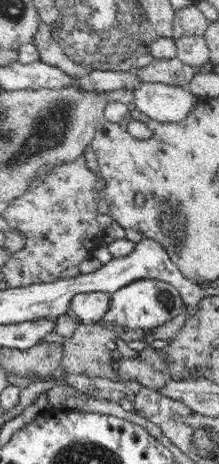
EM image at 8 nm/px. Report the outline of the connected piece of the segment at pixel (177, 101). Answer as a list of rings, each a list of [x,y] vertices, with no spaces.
[[[143,81],[138,82],[132,95],[135,108],[158,123],[175,123],[186,118],[198,98],[186,87]]]

